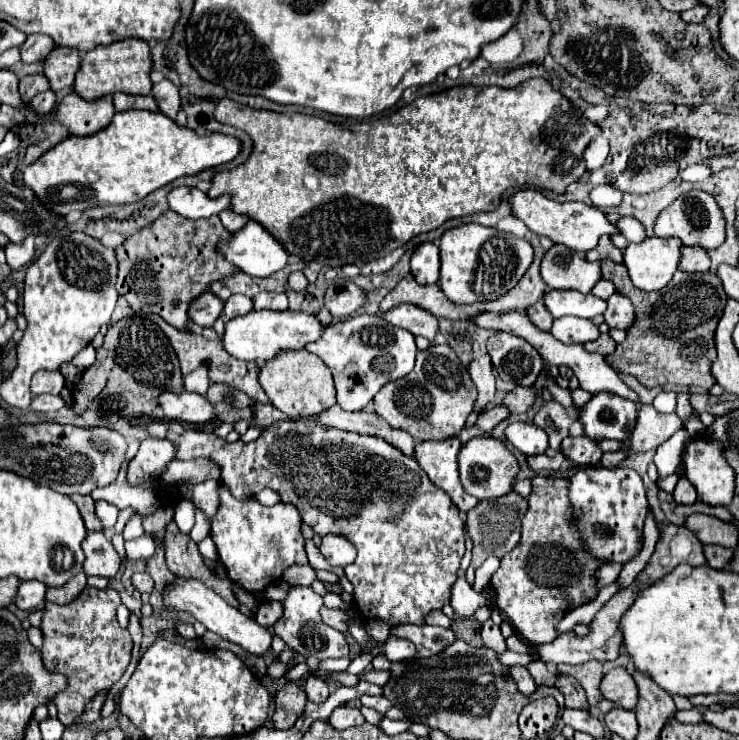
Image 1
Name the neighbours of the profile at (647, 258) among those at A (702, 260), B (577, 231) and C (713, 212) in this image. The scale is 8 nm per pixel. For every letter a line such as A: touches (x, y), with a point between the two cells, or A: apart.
A: touches (680, 258)
B: apart
C: touches (671, 236)

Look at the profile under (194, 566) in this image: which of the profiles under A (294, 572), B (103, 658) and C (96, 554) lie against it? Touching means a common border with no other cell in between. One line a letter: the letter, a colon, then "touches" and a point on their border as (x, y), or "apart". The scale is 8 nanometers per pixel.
A: apart
B: apart
C: apart

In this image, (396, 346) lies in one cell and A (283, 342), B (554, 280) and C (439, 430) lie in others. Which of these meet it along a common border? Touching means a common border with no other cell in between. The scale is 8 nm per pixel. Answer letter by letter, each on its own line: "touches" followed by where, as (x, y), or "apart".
A: touches (316, 340)
B: apart
C: touches (396, 379)

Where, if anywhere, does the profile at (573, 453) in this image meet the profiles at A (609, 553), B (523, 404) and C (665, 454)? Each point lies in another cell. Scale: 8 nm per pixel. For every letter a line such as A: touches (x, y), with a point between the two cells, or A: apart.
A: touches (587, 465)
B: apart
C: apart

